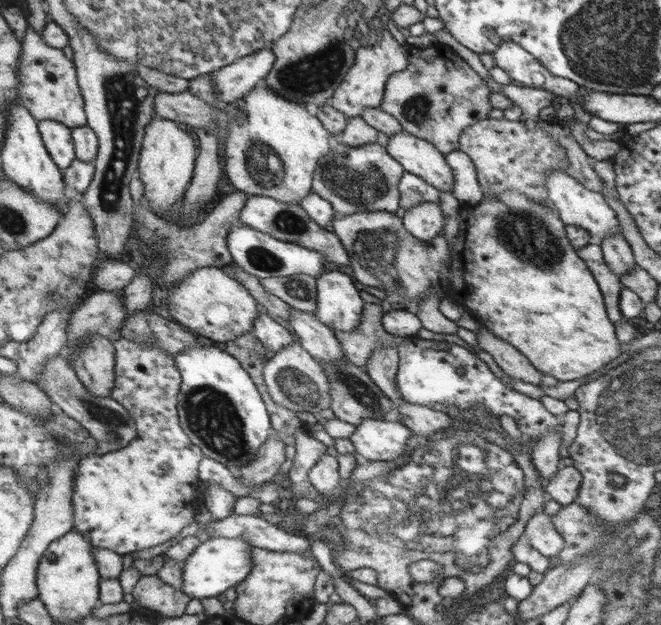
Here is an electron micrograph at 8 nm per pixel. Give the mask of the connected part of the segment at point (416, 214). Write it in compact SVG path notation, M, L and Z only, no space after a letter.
M422 202L410 210L406 210L403 218L404 228L420 240L430 242L444 230L444 217L440 203Z

